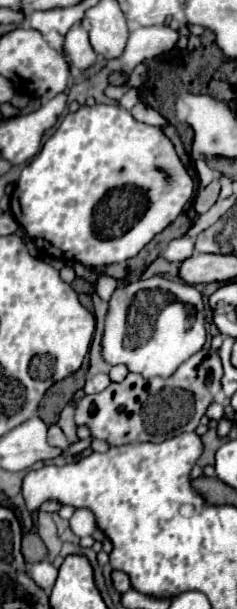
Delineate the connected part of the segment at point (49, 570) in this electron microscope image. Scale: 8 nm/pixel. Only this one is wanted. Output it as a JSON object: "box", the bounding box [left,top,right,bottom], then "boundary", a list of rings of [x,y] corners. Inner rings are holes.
{"box":[28,561,58,593],"boundary":[[[40,561],[40,563],[34,563],[34,565],[28,565],[28,575],[30,579],[40,587],[44,589],[46,593],[50,593],[54,581],[56,581],[56,575],[58,575],[58,569],[50,563],[50,561]]]}

